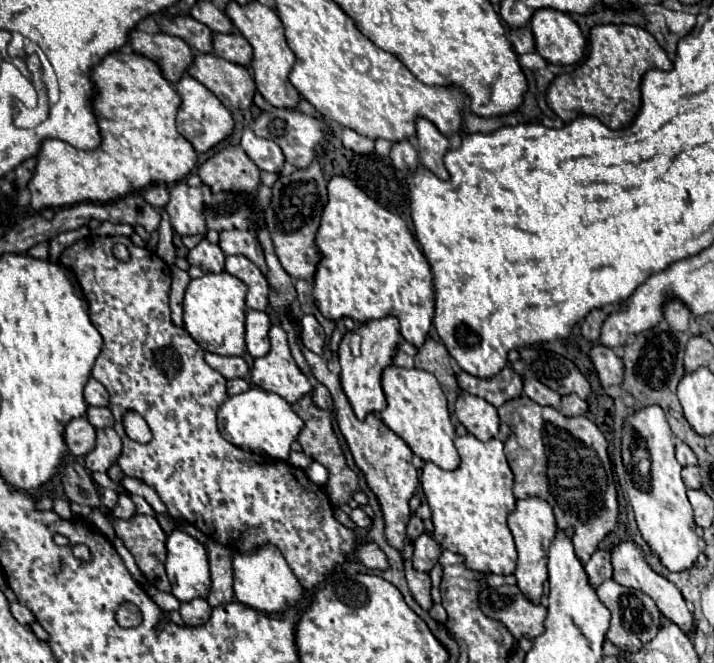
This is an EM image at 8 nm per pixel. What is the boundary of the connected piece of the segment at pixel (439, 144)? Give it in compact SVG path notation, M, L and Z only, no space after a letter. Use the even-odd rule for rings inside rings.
M424 117L416 119L416 149L424 167L428 167L440 179L448 179L448 171L444 169L444 153L450 149L448 137L442 135L436 125Z

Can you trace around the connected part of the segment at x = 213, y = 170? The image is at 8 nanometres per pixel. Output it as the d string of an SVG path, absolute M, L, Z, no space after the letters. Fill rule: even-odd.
M224 147L198 167L198 175L212 191L248 191L256 193L260 169L252 165L240 147Z

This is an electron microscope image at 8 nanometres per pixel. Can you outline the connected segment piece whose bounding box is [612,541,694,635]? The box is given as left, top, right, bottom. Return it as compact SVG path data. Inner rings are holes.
M622 541L618 543L614 549L612 549L612 567L614 567L614 581L624 585L624 587L632 587L632 589L640 589L642 593L650 595L658 609L662 611L662 615L666 619L670 619L672 623L680 625L680 629L684 629L684 633L692 635L692 627L694 627L694 619L692 619L692 613L682 597L682 593L678 591L678 587L674 583L670 583L668 579L660 577L644 559L644 553L642 549L634 543L634 541Z

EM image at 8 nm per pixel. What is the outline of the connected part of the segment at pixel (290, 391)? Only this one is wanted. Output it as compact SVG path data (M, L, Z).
M274 325L270 329L270 343L272 349L254 361L254 367L250 371L252 383L264 391L280 395L288 403L296 403L312 391L312 385L294 363L286 331L280 325Z

